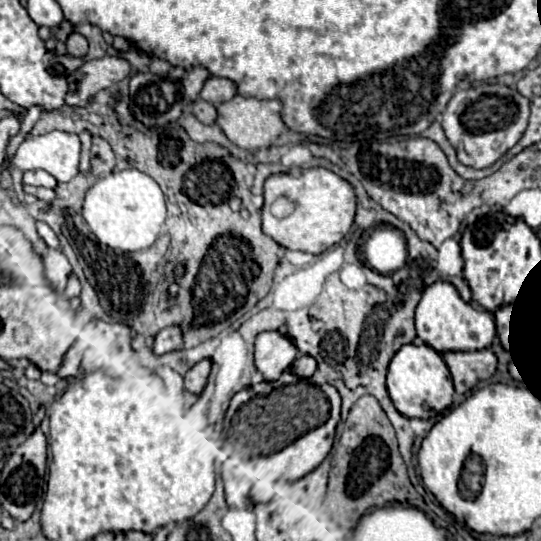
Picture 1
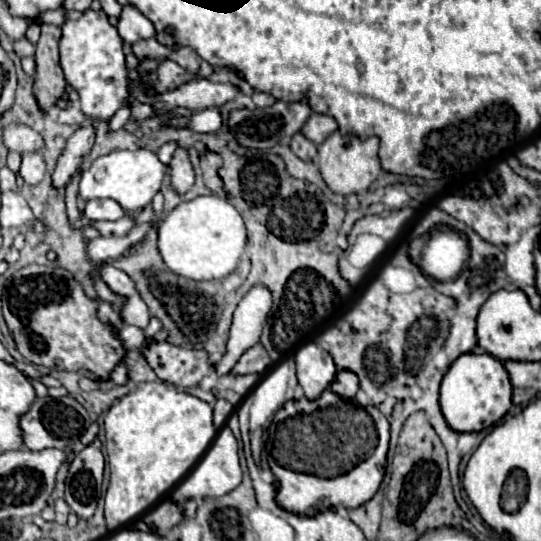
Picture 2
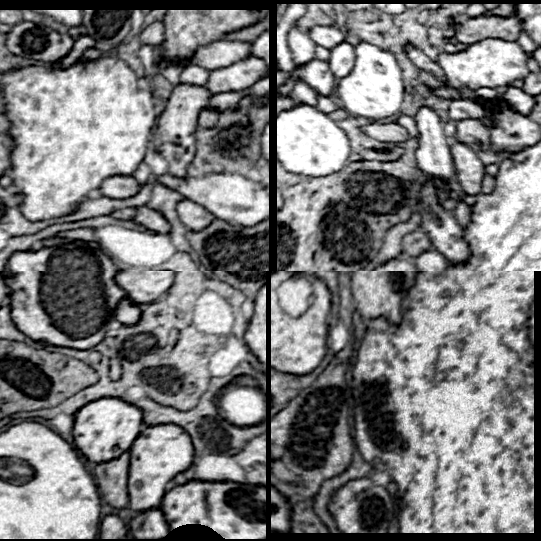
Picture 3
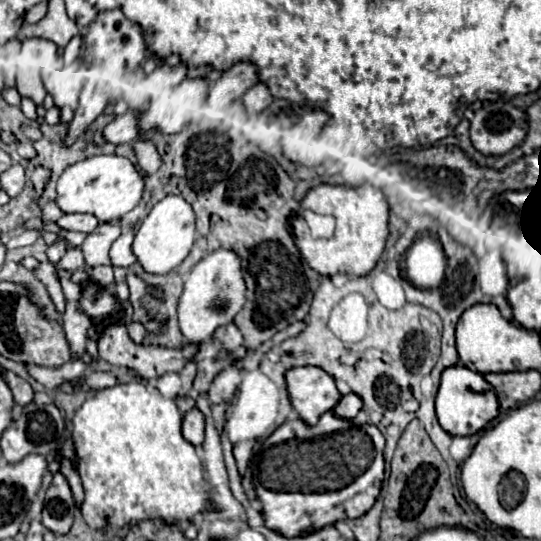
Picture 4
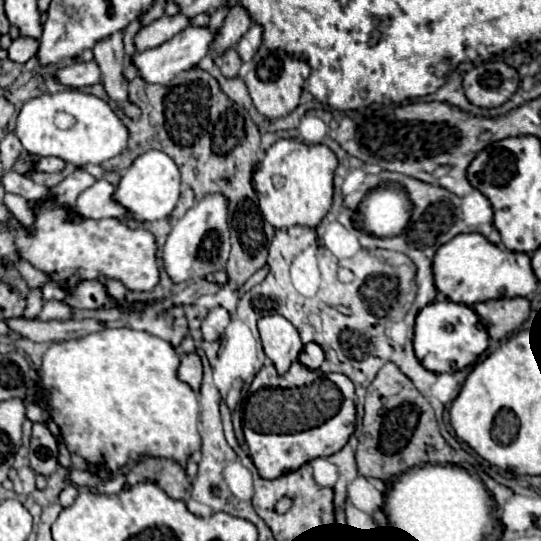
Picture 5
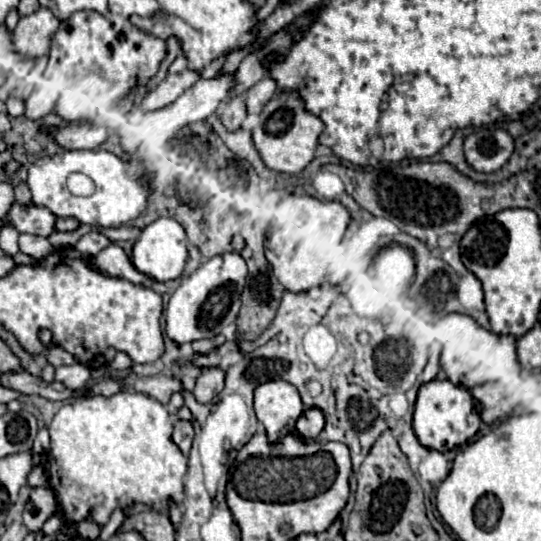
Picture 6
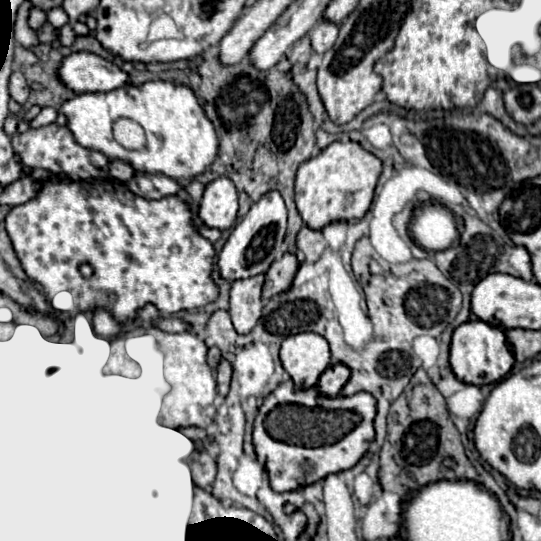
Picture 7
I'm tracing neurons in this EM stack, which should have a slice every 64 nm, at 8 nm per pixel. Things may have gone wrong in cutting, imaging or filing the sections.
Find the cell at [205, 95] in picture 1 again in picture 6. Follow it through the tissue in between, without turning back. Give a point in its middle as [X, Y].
[260, 94]

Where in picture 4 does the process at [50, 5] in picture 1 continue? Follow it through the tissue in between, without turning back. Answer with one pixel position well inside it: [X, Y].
[73, 48]

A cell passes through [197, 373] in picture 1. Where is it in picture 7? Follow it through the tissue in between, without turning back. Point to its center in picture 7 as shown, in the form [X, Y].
[246, 295]

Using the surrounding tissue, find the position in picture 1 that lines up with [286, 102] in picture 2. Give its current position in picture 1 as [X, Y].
[186, 67]

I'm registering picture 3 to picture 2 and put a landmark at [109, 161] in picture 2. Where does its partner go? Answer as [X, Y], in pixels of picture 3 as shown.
[387, 72]

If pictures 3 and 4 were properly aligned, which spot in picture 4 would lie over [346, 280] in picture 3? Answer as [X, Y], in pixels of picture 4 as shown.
[303, 173]

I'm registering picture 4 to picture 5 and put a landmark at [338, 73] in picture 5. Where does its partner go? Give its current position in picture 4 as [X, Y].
[363, 117]

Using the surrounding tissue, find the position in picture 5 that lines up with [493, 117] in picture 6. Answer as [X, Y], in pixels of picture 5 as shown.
[493, 52]

